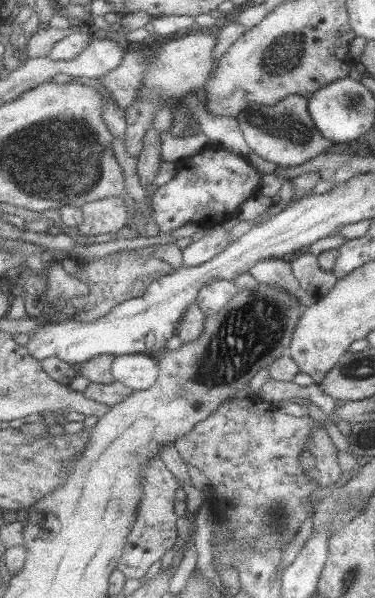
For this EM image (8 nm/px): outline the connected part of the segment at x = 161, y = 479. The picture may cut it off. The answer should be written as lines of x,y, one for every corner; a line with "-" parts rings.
159,456
155,457
149,467
145,467
143,471
143,486
145,486
145,494
147,497
143,499
141,507
139,507
139,519
137,525
133,527
133,531
129,537
123,559
119,563
119,569
123,571
129,579
145,578
147,573
151,571
151,567
158,563
159,559
163,559
167,555
167,551
173,550
177,541
179,541
179,515
175,509
177,503
178,477
165,460

